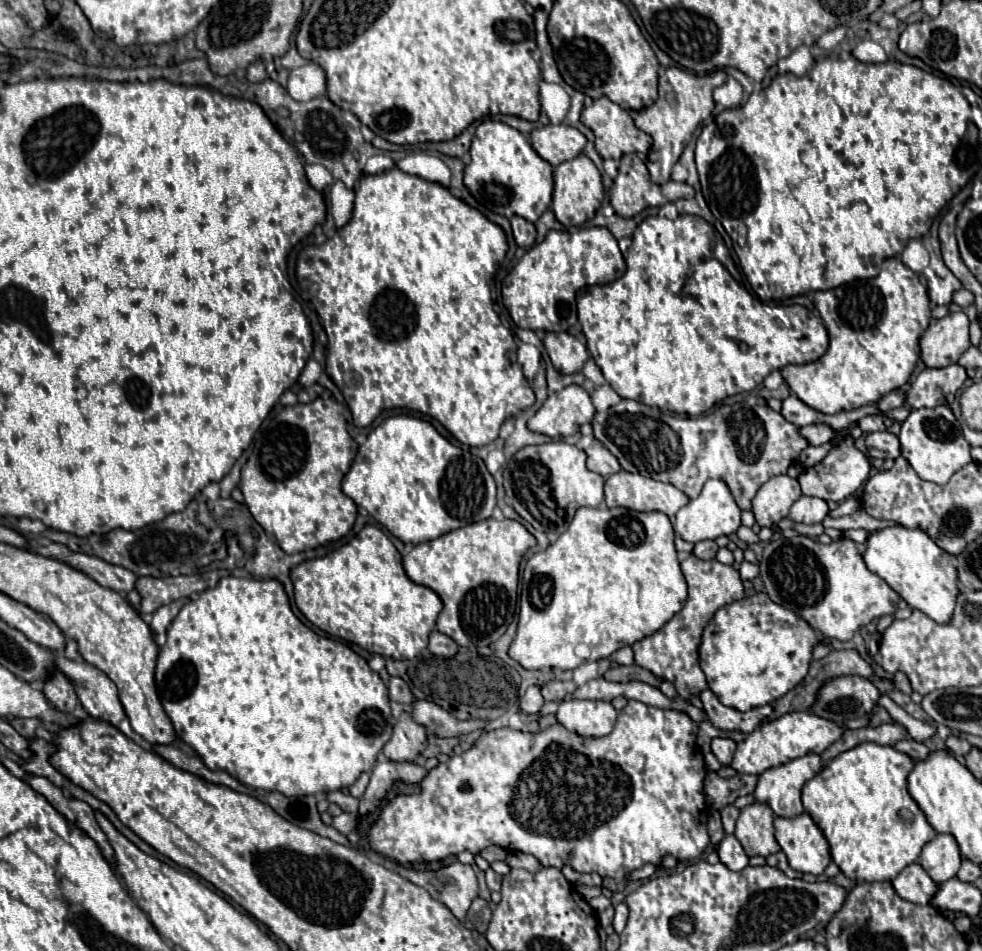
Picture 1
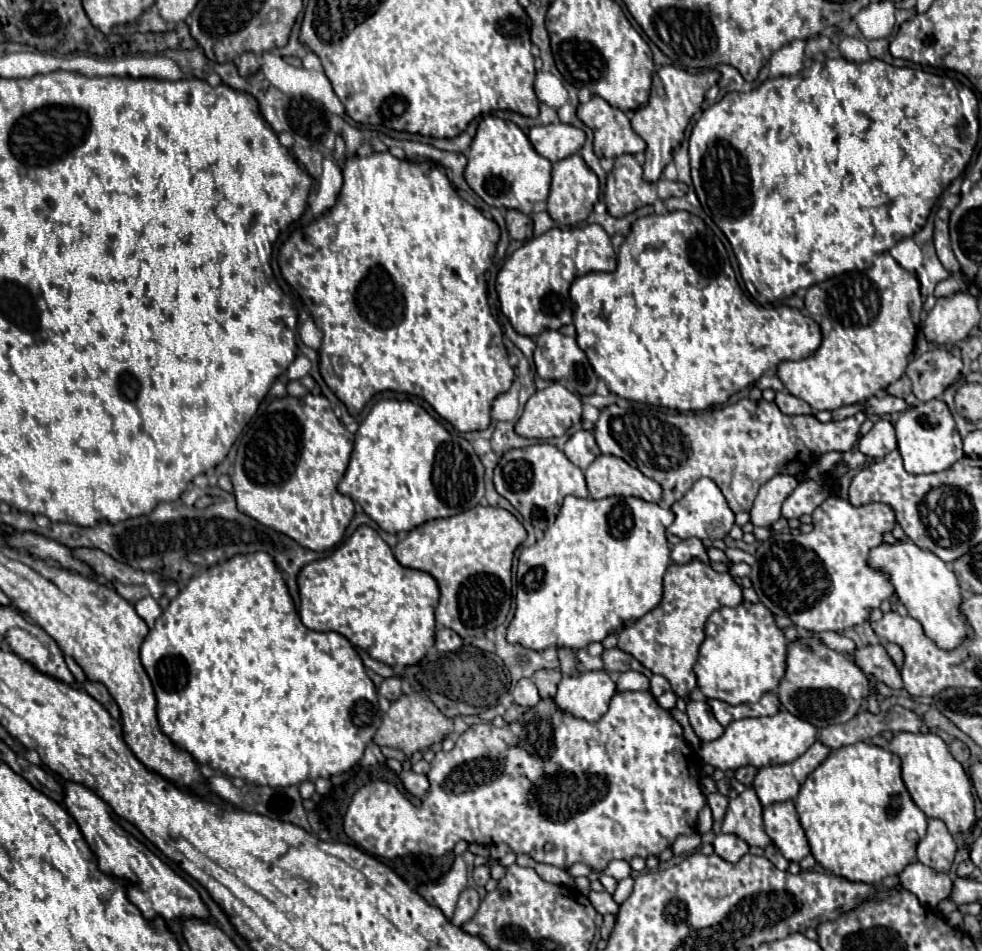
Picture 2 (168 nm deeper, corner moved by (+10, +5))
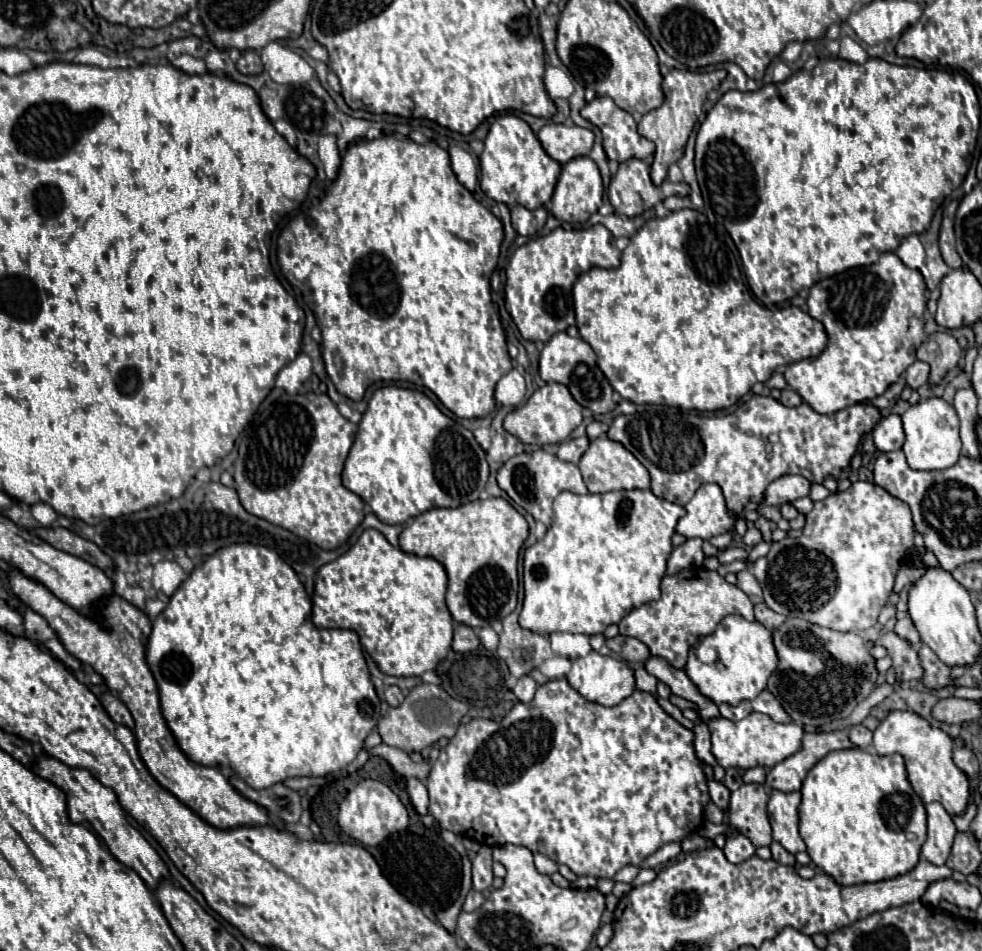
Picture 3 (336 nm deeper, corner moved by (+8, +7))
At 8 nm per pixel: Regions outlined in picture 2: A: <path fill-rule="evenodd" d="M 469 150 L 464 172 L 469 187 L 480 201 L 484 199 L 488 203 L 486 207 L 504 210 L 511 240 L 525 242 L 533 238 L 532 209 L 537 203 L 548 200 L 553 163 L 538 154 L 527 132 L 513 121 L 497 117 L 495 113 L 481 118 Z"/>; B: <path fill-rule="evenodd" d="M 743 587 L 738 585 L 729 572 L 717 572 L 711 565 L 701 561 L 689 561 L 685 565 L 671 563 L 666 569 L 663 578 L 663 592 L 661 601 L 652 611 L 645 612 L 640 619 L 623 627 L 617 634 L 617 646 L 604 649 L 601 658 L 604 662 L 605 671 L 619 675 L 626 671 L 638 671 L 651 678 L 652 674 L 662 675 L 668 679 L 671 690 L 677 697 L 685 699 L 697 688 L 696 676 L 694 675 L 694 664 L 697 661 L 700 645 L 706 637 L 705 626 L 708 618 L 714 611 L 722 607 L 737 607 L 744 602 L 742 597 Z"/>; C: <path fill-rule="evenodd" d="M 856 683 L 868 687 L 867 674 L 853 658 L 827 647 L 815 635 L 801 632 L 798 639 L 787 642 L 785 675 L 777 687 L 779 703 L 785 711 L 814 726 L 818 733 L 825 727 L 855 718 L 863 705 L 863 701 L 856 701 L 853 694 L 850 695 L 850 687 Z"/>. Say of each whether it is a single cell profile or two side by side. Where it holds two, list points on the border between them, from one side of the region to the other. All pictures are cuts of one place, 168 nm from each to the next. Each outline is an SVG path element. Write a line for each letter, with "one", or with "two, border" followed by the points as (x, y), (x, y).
A: two, border (504, 211), (516, 208), (531, 215)
B: two, border (617, 646), (631, 654), (653, 673)
C: one

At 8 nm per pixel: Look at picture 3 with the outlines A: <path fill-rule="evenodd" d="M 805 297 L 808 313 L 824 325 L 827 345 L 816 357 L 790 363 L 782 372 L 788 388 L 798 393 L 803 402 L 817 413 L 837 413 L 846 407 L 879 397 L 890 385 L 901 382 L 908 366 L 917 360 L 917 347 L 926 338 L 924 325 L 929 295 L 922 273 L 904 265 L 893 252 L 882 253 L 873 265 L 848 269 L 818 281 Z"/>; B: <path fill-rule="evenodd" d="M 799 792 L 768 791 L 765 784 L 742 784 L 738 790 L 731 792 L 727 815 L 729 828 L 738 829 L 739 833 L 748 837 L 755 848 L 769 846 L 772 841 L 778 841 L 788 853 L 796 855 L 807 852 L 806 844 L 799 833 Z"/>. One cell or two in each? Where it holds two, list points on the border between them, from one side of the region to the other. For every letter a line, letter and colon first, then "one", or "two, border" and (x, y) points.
A: one
B: two, border (769, 791), (766, 812), (773, 839)

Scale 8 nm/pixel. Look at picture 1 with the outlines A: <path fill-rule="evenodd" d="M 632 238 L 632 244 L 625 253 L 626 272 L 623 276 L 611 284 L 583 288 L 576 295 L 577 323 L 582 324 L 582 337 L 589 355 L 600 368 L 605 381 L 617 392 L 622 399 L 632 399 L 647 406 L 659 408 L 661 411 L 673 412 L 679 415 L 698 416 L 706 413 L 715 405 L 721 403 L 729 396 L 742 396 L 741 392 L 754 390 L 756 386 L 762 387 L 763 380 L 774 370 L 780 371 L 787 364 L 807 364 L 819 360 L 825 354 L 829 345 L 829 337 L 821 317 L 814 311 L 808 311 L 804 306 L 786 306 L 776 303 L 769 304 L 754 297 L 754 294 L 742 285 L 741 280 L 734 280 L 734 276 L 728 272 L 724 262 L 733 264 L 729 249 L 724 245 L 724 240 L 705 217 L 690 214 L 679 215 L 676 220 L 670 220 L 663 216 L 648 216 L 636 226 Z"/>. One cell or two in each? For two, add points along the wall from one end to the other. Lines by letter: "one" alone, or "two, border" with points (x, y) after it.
A: one

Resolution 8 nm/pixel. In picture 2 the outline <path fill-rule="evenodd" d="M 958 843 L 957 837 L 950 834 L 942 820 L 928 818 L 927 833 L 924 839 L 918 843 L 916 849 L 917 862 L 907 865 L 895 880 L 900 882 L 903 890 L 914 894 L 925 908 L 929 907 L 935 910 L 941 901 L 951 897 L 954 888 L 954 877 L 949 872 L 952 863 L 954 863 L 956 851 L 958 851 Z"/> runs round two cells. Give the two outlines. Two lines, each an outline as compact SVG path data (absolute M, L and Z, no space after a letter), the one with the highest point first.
M928 818L927 833L916 849L917 862L938 873L949 874L958 843L957 837L950 834L942 820Z
M920 862L910 863L895 879L903 890L910 891L920 904L935 910L944 899L951 897L954 880L947 873L938 873Z

